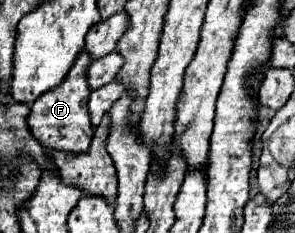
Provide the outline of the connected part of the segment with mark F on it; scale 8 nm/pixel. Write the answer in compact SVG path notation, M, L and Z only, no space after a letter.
M82 50L76 58L74 66L70 68L64 82L52 90L48 90L44 96L40 96L28 114L28 128L32 136L36 136L42 146L48 146L52 150L66 150L66 152L86 152L94 134L94 126L90 122L88 114L88 98L90 98L90 86L88 86L88 66L92 64L92 56Z

